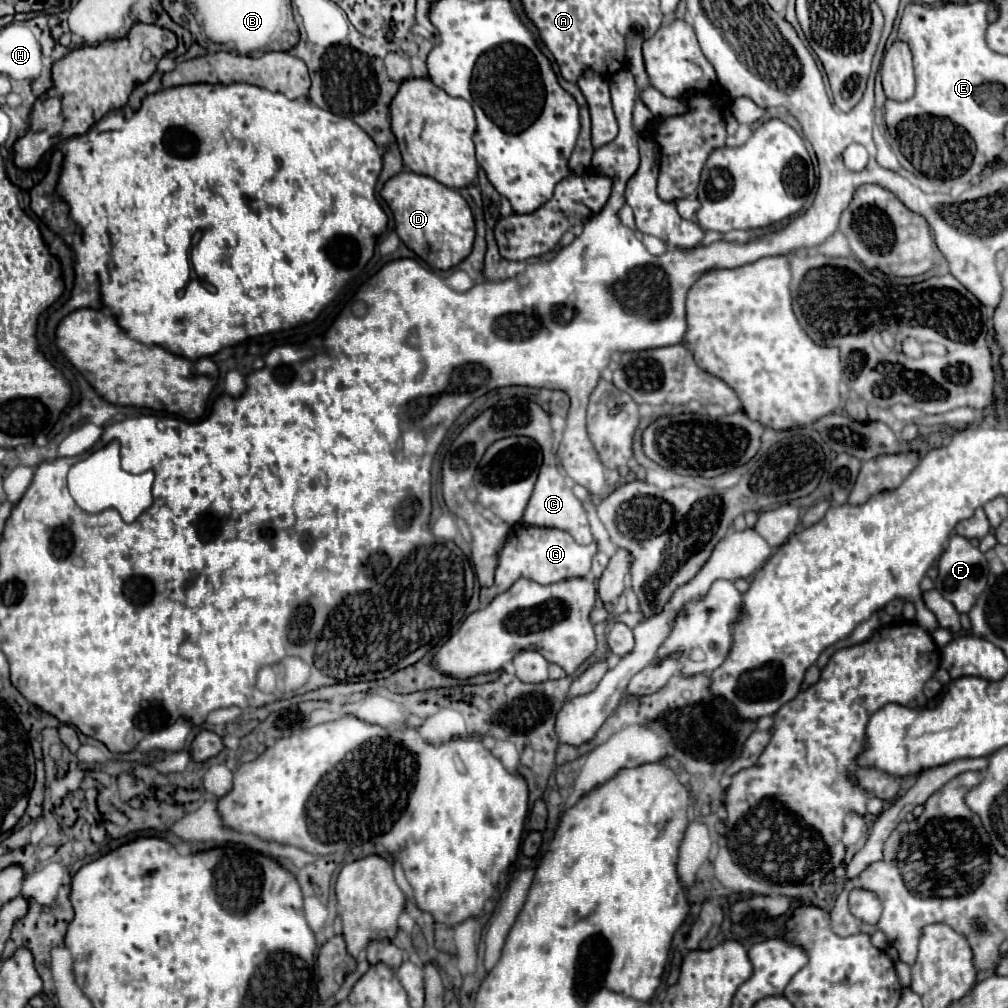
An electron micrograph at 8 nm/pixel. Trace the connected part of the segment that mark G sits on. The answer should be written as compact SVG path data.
M527 524L513 526L505 546L499 552L495 584L491 588L481 588L481 604L487 606L495 596L507 592L519 578L529 578L537 584L555 584L557 580L567 580L573 576L585 578L591 570L591 560L595 554L597 554L595 542L581 546L563 530L539 528L539 526L527 526Z

